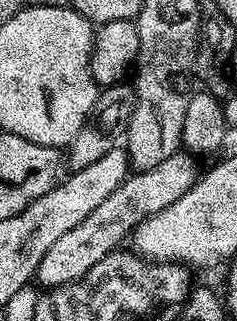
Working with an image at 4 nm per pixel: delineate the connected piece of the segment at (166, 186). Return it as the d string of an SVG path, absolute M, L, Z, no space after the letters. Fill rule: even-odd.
M179 149L167 161L159 161L147 171L134 170L125 176L124 181L115 189L115 193L108 195L88 217L83 217L75 229L63 233L47 253L43 253L43 261L39 261L39 269L35 276L36 282L41 282L42 288L62 287L68 283L74 283L77 279L82 279L87 272L103 257L107 257L111 252L118 250L121 243L130 238L133 230L141 224L147 217L155 217L155 213L163 213L167 205L175 205L187 189L196 183L199 178L197 163L190 152Z

